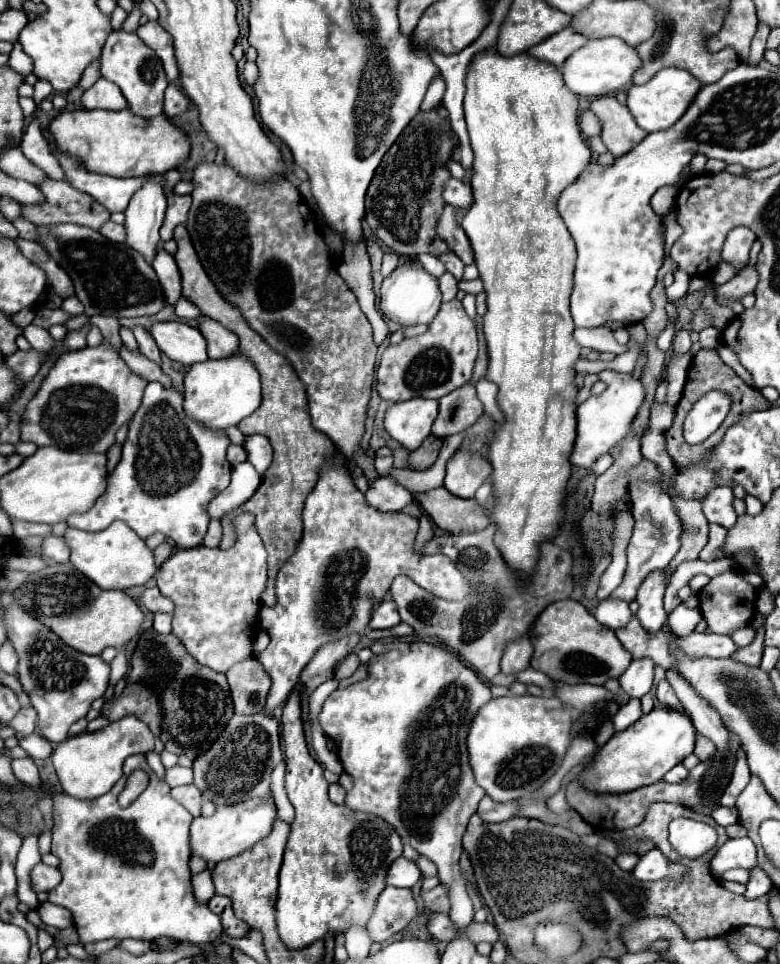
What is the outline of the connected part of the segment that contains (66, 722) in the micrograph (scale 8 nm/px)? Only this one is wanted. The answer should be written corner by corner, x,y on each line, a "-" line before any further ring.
15,591
13,605
3,611
7,637
11,639
19,655
17,677
39,715
37,725
41,735
51,743
61,743
69,737
69,727
87,715
95,699
103,697
109,685
109,665
101,657
85,655
71,649
55,633
49,633
47,627
43,627
39,621
35,621
21,609
19,595
21,593

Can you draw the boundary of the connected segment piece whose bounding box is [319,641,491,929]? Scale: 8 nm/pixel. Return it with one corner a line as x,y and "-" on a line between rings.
413,641
407,651
389,649
375,655
369,659
367,669
367,679
345,689
335,689
323,703
319,715
325,735
339,739
337,755
345,773
353,779
353,789
347,791
345,805
353,811
371,813
389,821
405,843
437,865
439,881
449,887
449,897
453,901
449,917
463,929
473,921
473,905
465,891
465,879
459,873
459,857
463,851
461,837
469,817
485,797
485,791
475,783
465,737
469,735
469,725
477,711
491,701
489,683
481,681
473,669
461,663
457,653
445,649
445,645
427,641

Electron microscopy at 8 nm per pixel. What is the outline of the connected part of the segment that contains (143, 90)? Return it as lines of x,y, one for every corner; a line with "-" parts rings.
113,31
103,47
99,71
101,71
101,77
113,81
121,89
133,115
139,115
145,119
163,115
163,93
169,83
167,83
161,59
153,53
153,49
145,47
145,43
137,37
137,33

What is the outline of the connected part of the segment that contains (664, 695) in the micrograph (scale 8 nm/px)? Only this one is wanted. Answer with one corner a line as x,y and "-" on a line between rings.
665,679
657,685
657,701
659,701
663,707
667,707
667,709
679,709
679,705
681,705
679,699
675,697
671,685
669,685

